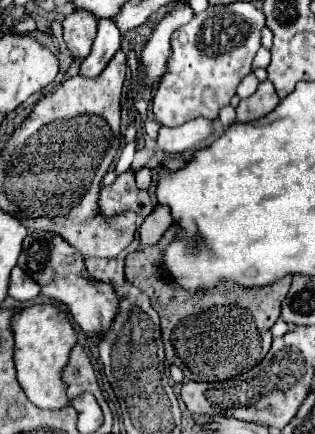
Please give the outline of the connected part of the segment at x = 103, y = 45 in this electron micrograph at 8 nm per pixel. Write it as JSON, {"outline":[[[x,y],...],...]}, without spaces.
{"outline":[[[98,19],[98,35],[88,57],[82,59],[80,75],[98,77],[114,53],[120,49],[120,31],[114,19]]]}

